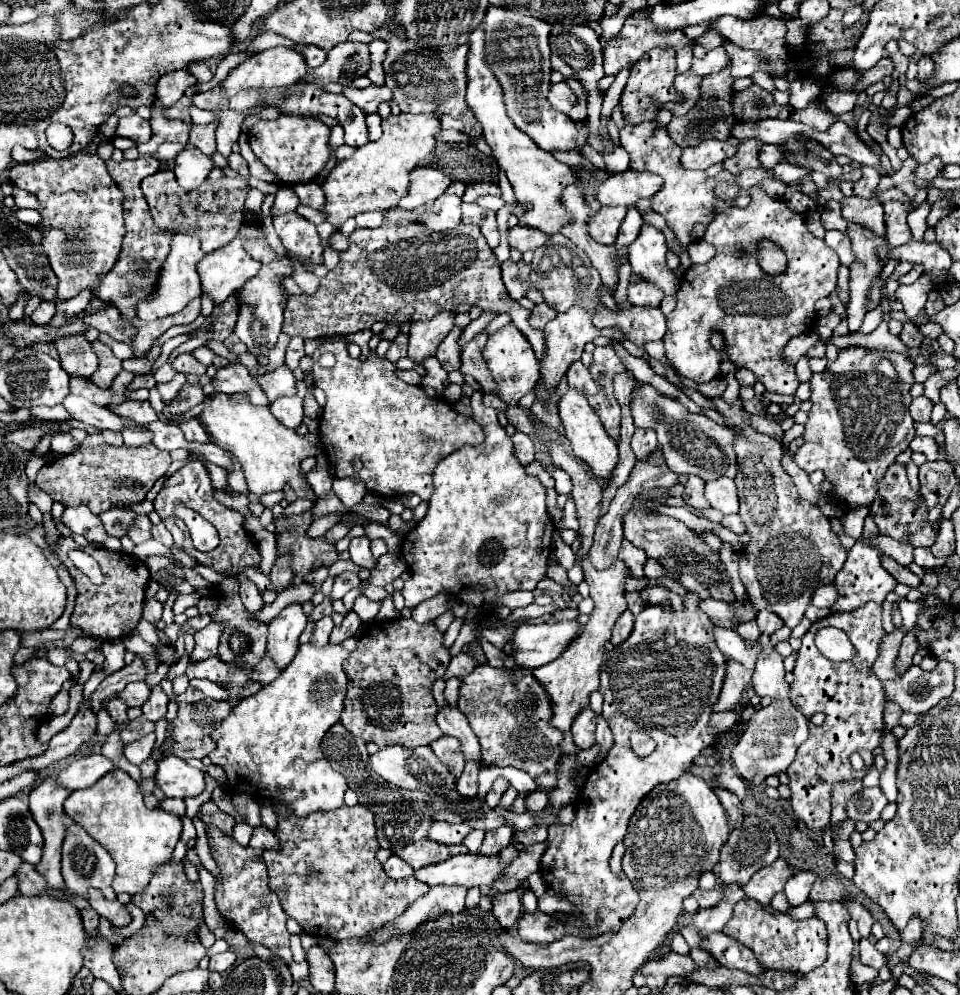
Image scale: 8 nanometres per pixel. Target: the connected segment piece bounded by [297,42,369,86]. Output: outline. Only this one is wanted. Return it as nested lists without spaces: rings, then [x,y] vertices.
[[[341,42],[329,54],[323,66],[309,68],[307,78],[297,84],[329,84],[339,82],[347,84],[359,76],[365,76],[369,70],[369,46],[367,44],[353,44]]]

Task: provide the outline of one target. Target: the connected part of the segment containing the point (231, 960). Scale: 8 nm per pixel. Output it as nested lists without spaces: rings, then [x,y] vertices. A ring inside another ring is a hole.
[[[223,952],[223,954],[217,954],[217,956],[211,956],[209,958],[209,970],[215,970],[215,972],[227,972],[229,968],[235,966],[237,956],[233,952]]]

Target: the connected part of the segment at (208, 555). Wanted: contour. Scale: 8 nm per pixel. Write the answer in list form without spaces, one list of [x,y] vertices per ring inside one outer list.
[[[185,462],[183,468],[179,468],[171,478],[167,478],[167,482],[165,482],[165,486],[161,488],[159,496],[153,500],[155,512],[157,512],[161,518],[171,516],[175,504],[183,504],[183,506],[199,512],[207,522],[211,522],[211,524],[217,528],[217,532],[219,532],[219,536],[221,536],[219,546],[217,546],[213,552],[205,552],[205,554],[203,554],[203,552],[199,552],[199,550],[193,548],[189,530],[185,528],[183,520],[175,518],[175,524],[177,524],[177,526],[183,530],[183,534],[185,534],[183,550],[185,550],[191,558],[195,558],[199,564],[205,564],[205,566],[213,568],[215,572],[225,572],[225,570],[229,570],[229,568],[233,568],[233,566],[249,568],[249,566],[257,566],[257,564],[259,564],[261,554],[259,554],[257,544],[251,540],[251,536],[249,536],[247,530],[243,528],[243,516],[241,516],[239,512],[235,512],[235,510],[229,510],[229,508],[221,506],[221,504],[213,498],[213,484],[211,484],[209,472],[205,470],[203,464],[199,464],[199,462]]]

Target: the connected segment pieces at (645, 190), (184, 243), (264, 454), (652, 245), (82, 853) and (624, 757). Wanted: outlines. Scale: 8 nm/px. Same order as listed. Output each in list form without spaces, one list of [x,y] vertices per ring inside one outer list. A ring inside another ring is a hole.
[[[631,169],[611,174],[597,186],[597,200],[601,206],[633,206],[639,198],[653,198],[663,186],[659,175]]]
[[[177,234],[171,240],[171,252],[163,262],[163,270],[159,272],[159,282],[155,286],[155,294],[151,294],[151,298],[145,298],[143,302],[139,302],[137,306],[137,318],[139,320],[155,320],[155,318],[163,318],[169,314],[175,314],[179,310],[183,310],[193,298],[201,296],[201,282],[197,276],[197,262],[205,256],[205,252],[201,250],[199,238],[189,236],[189,234]]]
[[[215,394],[207,402],[199,418],[207,426],[207,432],[211,434],[213,444],[221,446],[223,450],[239,458],[249,492],[261,496],[265,492],[283,490],[283,486],[289,484],[299,498],[307,498],[307,500],[317,498],[301,472],[301,460],[323,452],[319,446],[321,440],[317,434],[309,432],[305,436],[299,436],[295,430],[287,430],[279,420],[275,420],[269,408],[257,408],[251,402],[233,402],[231,396],[227,394]]]
[[[643,224],[637,240],[629,244],[627,260],[635,274],[641,274],[647,282],[657,284],[666,295],[673,295],[679,289],[679,278],[665,264],[667,244],[661,230],[651,224]]]
[[[71,824],[67,828],[67,834],[65,834],[65,840],[63,840],[63,868],[61,868],[61,874],[65,878],[65,884],[71,892],[79,894],[79,896],[87,896],[87,888],[99,888],[107,898],[115,898],[117,894],[113,892],[111,888],[111,882],[113,882],[113,876],[115,876],[115,862],[113,858],[109,856],[109,852],[99,844],[95,842],[81,826],[77,824]]]
[[[691,592],[689,596],[685,596],[683,612],[677,612],[673,608],[667,610],[661,606],[645,606],[635,616],[635,628],[631,636],[621,646],[615,646],[611,652],[607,652],[601,666],[599,692],[603,694],[603,718],[607,720],[615,736],[615,744],[609,750],[607,758],[599,762],[587,776],[575,804],[573,824],[549,826],[549,840],[547,840],[549,848],[541,858],[541,876],[545,884],[555,892],[561,892],[577,908],[577,916],[569,914],[565,920],[557,920],[543,912],[533,912],[533,914],[525,912],[517,922],[517,932],[521,940],[547,946],[565,934],[599,936],[611,930],[619,930],[621,922],[635,910],[639,902],[638,893],[631,886],[629,878],[619,878],[617,874],[611,872],[609,868],[611,852],[615,844],[625,838],[631,814],[637,810],[639,802],[657,784],[667,784],[679,778],[693,764],[691,760],[699,756],[703,748],[709,748],[715,742],[715,732],[709,728],[707,722],[711,716],[711,708],[717,702],[723,686],[725,654],[717,648],[713,640],[713,622],[699,610],[697,604],[699,596]],[[633,730],[641,730],[657,742],[653,754],[639,758],[633,753],[629,741]],[[599,856],[605,856],[605,872],[599,872]]]

